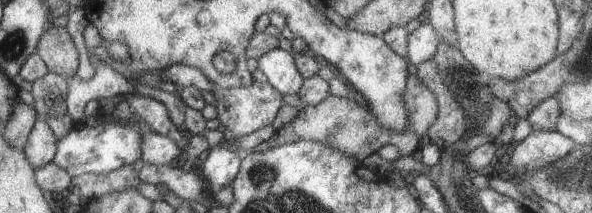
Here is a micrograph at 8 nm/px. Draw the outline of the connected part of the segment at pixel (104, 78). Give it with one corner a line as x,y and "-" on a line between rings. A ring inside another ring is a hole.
90,56
90,61
96,74
89,80
83,80
77,74
67,79
67,113
75,125
82,125
90,121
85,116
85,106
93,99
115,98
118,94
135,92
137,84
125,79
121,74
97,59

